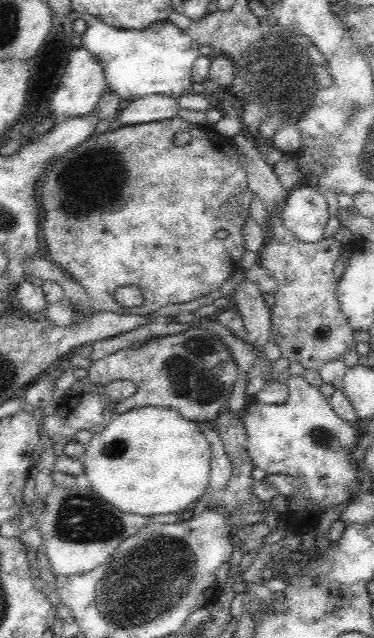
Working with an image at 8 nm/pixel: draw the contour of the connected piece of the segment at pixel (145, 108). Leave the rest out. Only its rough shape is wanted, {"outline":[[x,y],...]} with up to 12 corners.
{"outline":[[151,94],[126,102],[122,126],[176,117],[177,98]]}

